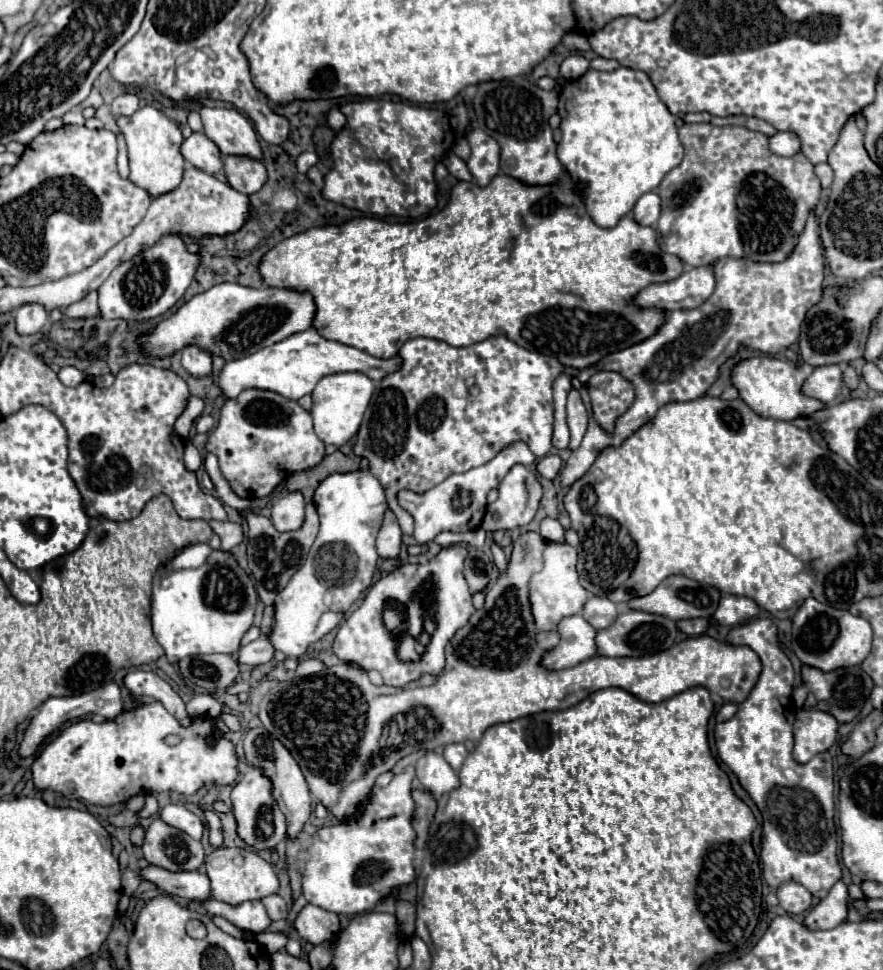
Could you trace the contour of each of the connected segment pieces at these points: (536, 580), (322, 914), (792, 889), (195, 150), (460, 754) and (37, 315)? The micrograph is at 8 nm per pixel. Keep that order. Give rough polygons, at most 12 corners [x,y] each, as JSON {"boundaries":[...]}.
{"boundaries":[[[546,544],[528,582],[536,630],[582,612],[576,548]],[[306,904],[294,922],[310,944],[332,940],[340,916]],[[798,882],[780,884],[776,896],[788,914],[812,906],[812,894]],[[202,132],[184,138],[186,162],[208,174],[222,170],[222,154]],[[448,744],[444,758],[454,770],[460,770],[466,748],[464,744]],[[42,304],[16,310],[18,334],[36,334],[48,324]]]}

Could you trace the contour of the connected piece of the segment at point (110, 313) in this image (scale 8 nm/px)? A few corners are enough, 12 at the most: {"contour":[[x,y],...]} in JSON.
{"contour":[[180,236],[118,264],[104,320],[150,320],[188,290],[200,254]]}

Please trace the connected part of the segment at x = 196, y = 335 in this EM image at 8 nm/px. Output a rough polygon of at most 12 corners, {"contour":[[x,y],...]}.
{"contour":[[224,282],[140,338],[238,360],[310,328],[310,292]]}

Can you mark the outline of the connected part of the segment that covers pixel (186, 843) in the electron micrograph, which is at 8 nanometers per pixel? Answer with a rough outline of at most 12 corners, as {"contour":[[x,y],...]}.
{"contour":[[162,820],[142,852],[170,872],[198,870],[202,844]]}

